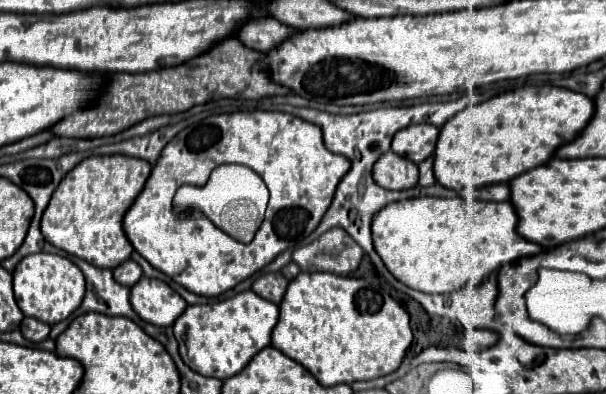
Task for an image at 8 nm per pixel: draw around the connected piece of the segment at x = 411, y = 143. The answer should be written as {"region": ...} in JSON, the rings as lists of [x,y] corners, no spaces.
{"region":[[[420,123],[420,125],[410,125],[400,129],[394,139],[392,139],[392,151],[412,159],[414,163],[424,161],[434,153],[434,145],[438,139],[438,127]]]}

